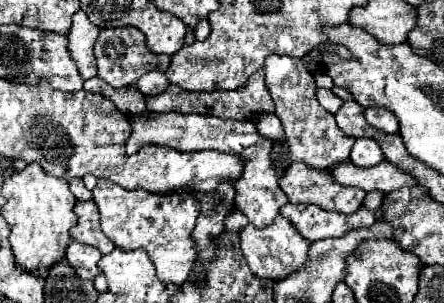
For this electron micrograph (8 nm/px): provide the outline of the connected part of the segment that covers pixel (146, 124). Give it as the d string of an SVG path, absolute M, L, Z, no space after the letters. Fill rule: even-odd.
M145 110L139 116L129 116L129 124L131 124L131 136L127 140L127 154L135 154L139 152L139 148L143 146L167 146L179 152L201 152L201 150L219 150L219 152L227 152L227 154L237 154L243 158L243 172L241 176L235 180L233 188L235 188L235 206L249 218L249 222L257 228L265 228L269 226L275 216L279 214L279 208L283 204L287 204L287 196L285 192L279 188L277 184L277 172L273 168L271 162L271 140L263 138L257 130L255 124L249 120L221 120L215 116L201 116L201 114L179 114L179 112L167 112L167 114L155 114Z

